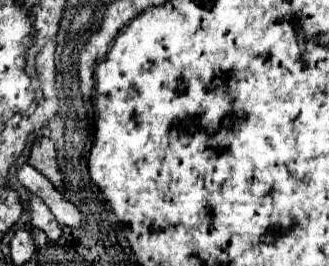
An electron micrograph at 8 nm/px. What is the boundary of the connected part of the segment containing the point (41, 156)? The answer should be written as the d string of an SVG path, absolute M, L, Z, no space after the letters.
M39 139L39 141L33 145L29 163L31 163L37 171L41 171L43 175L47 175L49 181L51 181L61 193L65 191L63 175L61 175L61 171L59 171L57 153L55 153L55 147L53 147L53 141L51 141L51 139Z

